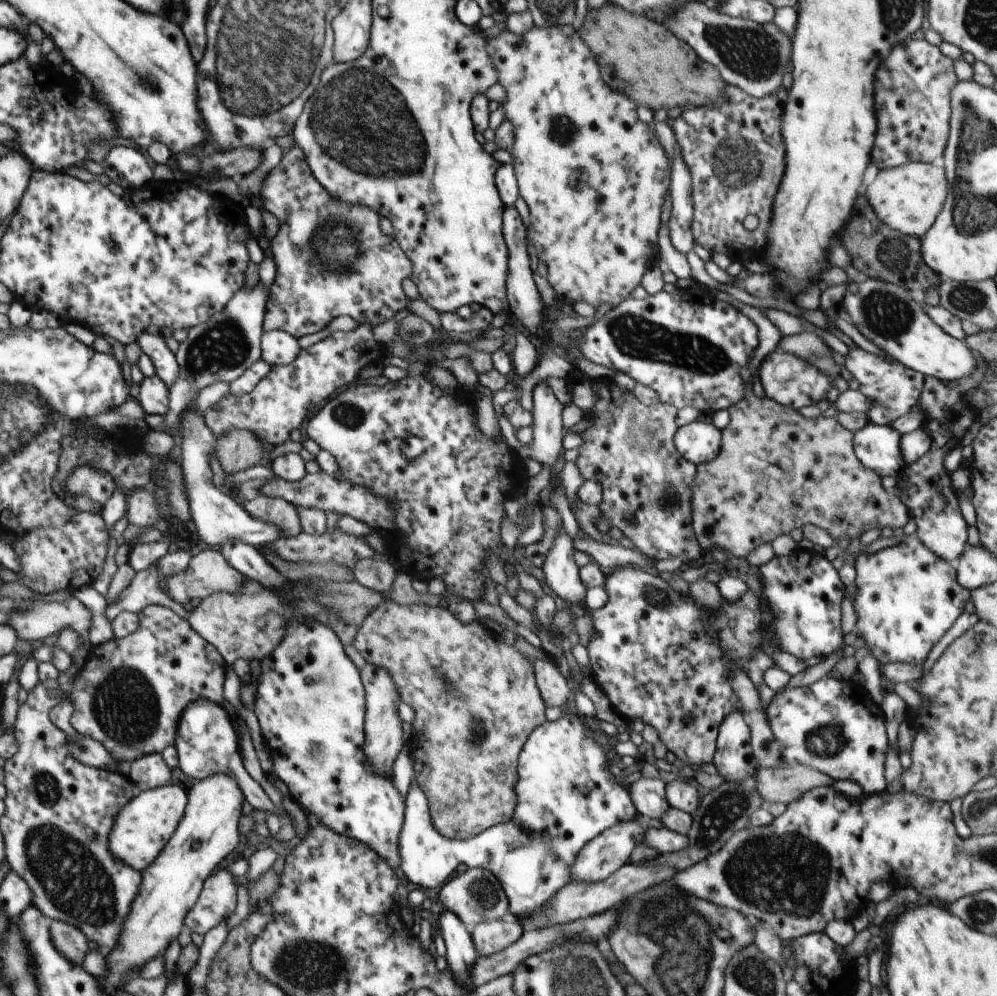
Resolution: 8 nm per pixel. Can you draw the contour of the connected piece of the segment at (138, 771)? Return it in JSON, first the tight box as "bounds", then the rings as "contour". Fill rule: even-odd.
{"bounds":[128,753,172,791],"contour":[[[151,753],[132,763],[128,778],[140,791],[146,791],[172,784],[171,771],[160,753]]]}

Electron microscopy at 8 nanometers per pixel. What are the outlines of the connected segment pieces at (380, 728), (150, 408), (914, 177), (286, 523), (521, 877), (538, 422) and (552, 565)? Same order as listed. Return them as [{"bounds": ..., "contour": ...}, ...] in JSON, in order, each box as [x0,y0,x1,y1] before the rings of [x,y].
[{"bounds":[360,663,406,777],"contour":[[[368,663],[362,668],[360,675],[365,691],[365,756],[375,773],[388,777],[398,754],[406,745],[403,722],[398,715],[400,695],[393,678],[383,667]]]},{"bounds":[136,374,169,417],"contour":[[[156,374],[145,377],[136,389],[136,401],[146,416],[164,417],[169,414],[169,387]]]},{"bounds":[868,162,949,240],"contour":[[[910,162],[878,172],[868,188],[868,201],[877,218],[890,229],[919,240],[934,225],[948,197],[949,185],[943,168],[931,163]]]},{"bounds":[242,495,302,537],"contour":[[[260,495],[242,506],[253,518],[273,523],[284,532],[281,536],[294,537],[302,532],[296,506],[282,498]]]},{"bounds":[399,702,639,919],"contour":[[[571,702],[570,706],[564,708],[563,718],[558,721],[545,721],[541,726],[538,726],[530,735],[522,751],[519,755],[517,772],[518,783],[515,785],[515,794],[517,797],[517,804],[513,818],[508,823],[499,823],[494,827],[488,828],[480,835],[473,837],[472,839],[448,839],[441,836],[431,823],[431,815],[429,810],[429,801],[423,792],[421,786],[413,781],[410,784],[408,793],[405,795],[405,816],[404,823],[399,835],[399,854],[401,859],[400,868],[406,878],[414,884],[421,886],[422,888],[438,888],[443,886],[451,877],[457,874],[457,866],[465,864],[466,866],[473,868],[484,868],[489,872],[492,872],[498,881],[501,883],[502,889],[505,891],[505,896],[509,901],[509,911],[516,917],[516,919],[524,919],[525,917],[532,917],[535,913],[538,913],[541,909],[544,909],[552,900],[552,898],[566,885],[569,884],[573,878],[571,877],[571,867],[576,861],[577,855],[580,850],[586,846],[590,840],[593,840],[597,835],[600,835],[604,830],[611,828],[616,823],[621,821],[630,821],[631,819],[639,819],[638,812],[634,809],[631,797],[628,792],[615,780],[615,776],[611,775],[608,771],[608,760],[603,752],[603,748],[594,742],[592,731],[582,724],[579,714],[573,707]]]},{"bounds":[498,380,566,480],"contour":[[[545,380],[538,384],[534,388],[534,408],[532,408],[531,414],[533,415],[533,424],[534,430],[532,432],[532,442],[530,445],[521,444],[517,438],[515,437],[515,431],[513,427],[509,424],[509,421],[504,417],[498,417],[498,423],[500,424],[500,435],[505,439],[505,442],[509,445],[509,450],[512,451],[514,456],[523,459],[523,458],[531,458],[536,461],[539,461],[541,465],[550,466],[551,471],[551,479],[552,480],[552,472],[554,472],[555,465],[558,463],[558,460],[563,456],[563,437],[566,434],[564,430],[564,422],[562,421],[562,412],[563,405],[556,399],[554,392],[545,384]]]},{"bounds":[541,521,587,607],"contour":[[[562,521],[559,534],[541,567],[546,577],[544,582],[551,589],[553,596],[559,596],[572,607],[581,602],[585,604],[587,591],[580,581],[579,568],[574,561],[575,551],[573,539],[564,530]]]}]

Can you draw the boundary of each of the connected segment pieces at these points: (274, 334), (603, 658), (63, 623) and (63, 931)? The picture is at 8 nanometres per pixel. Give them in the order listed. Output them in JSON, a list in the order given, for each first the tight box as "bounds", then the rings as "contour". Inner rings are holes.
[{"bounds":[261,331,301,365],"contour":[[[264,331],[261,337],[261,359],[267,364],[287,365],[294,361],[301,347],[296,339],[285,331]]]},{"bounds":[588,567,761,766],"contour":[[[618,567],[614,570],[606,572],[604,588],[608,593],[608,602],[606,605],[598,610],[592,610],[595,628],[595,636],[588,644],[588,656],[590,657],[590,665],[592,678],[595,684],[602,690],[603,694],[608,698],[613,710],[620,714],[622,718],[628,720],[637,718],[641,720],[644,725],[650,725],[658,732],[659,740],[666,745],[668,751],[672,751],[676,758],[688,764],[697,764],[701,766],[703,763],[713,762],[715,754],[715,743],[719,734],[720,726],[723,718],[732,711],[742,710],[742,704],[737,698],[731,686],[731,674],[728,666],[731,663],[737,663],[744,671],[748,672],[748,666],[752,655],[759,648],[761,649],[761,612],[760,600],[756,598],[756,594],[748,588],[746,593],[736,600],[736,602],[729,602],[723,600],[723,610],[717,609],[712,611],[705,611],[688,595],[683,596],[680,593],[675,593],[674,586],[669,586],[668,583],[659,576],[657,571],[651,571],[644,568],[632,567]]]},{"bounds":[8,597,96,691],"contour":[[[70,597],[64,600],[61,604],[56,602],[43,602],[42,600],[34,601],[27,607],[22,607],[22,604],[8,616],[8,625],[17,633],[17,636],[24,640],[53,640],[55,636],[61,633],[66,628],[74,630],[83,640],[83,644],[78,652],[75,652],[72,659],[72,666],[66,672],[59,672],[57,678],[59,687],[64,691],[70,688],[71,678],[79,673],[83,664],[89,655],[89,649],[94,645],[96,637],[94,635],[95,621],[91,616],[90,610],[84,606],[80,600],[75,597]]]},{"bounds":[50,919,88,965],"contour":[[[54,919],[50,921],[50,934],[58,950],[62,950],[72,962],[81,965],[85,961],[88,940],[84,932],[70,923]]]}]

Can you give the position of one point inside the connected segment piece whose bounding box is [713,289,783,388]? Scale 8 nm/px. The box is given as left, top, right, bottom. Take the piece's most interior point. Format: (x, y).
(769, 336)

